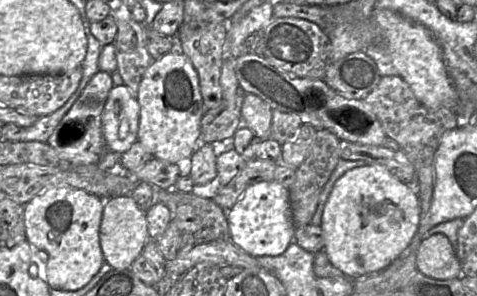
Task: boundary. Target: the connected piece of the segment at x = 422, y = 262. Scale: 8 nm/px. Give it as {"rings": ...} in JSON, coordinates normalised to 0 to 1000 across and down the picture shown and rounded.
{"rings":[[[925,787],[883,811],[872,902],[885,926],[920,946],[964,939],[966,895],[941,807]]]}

